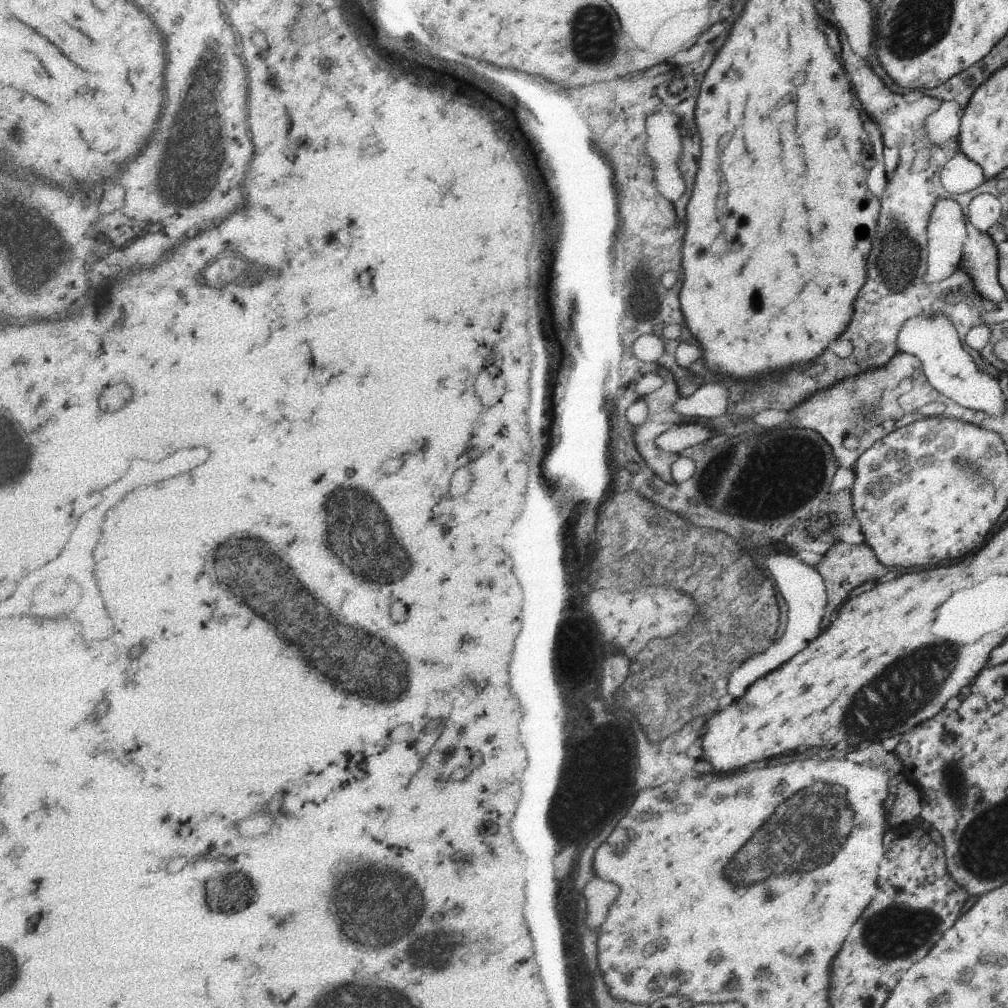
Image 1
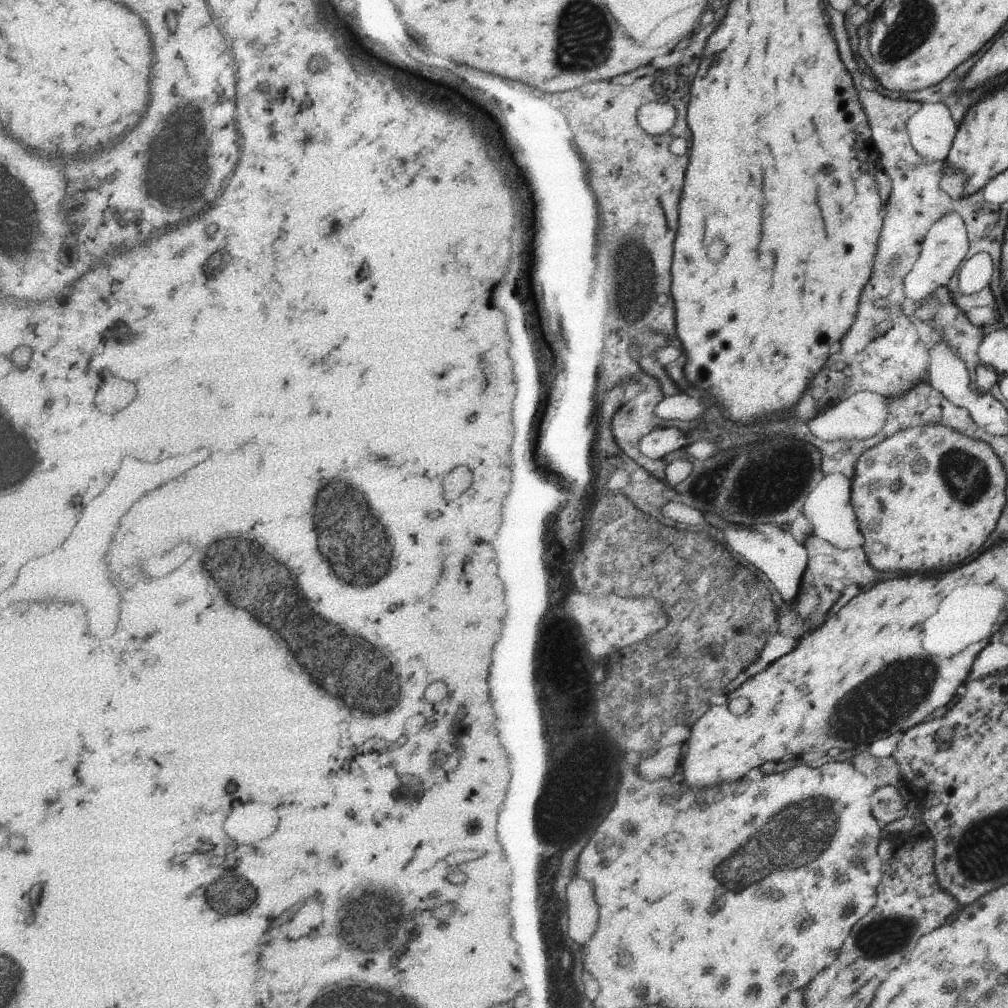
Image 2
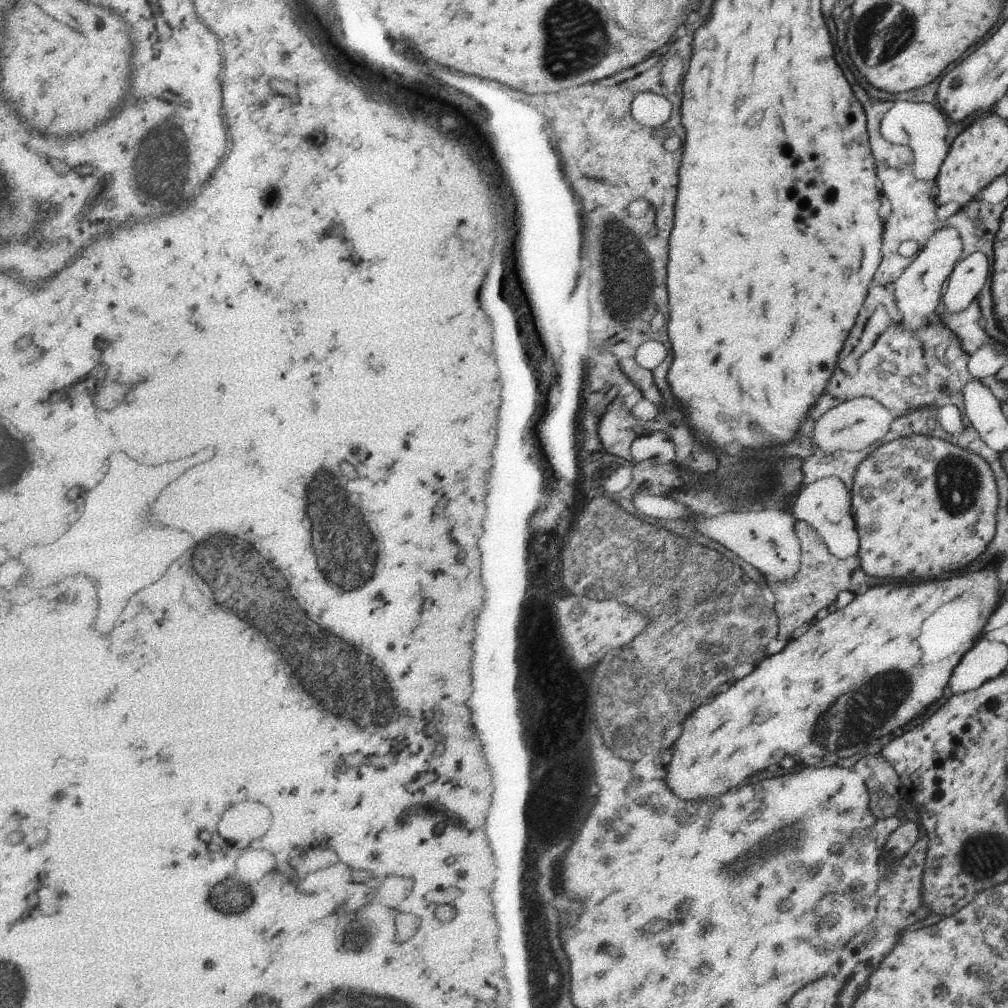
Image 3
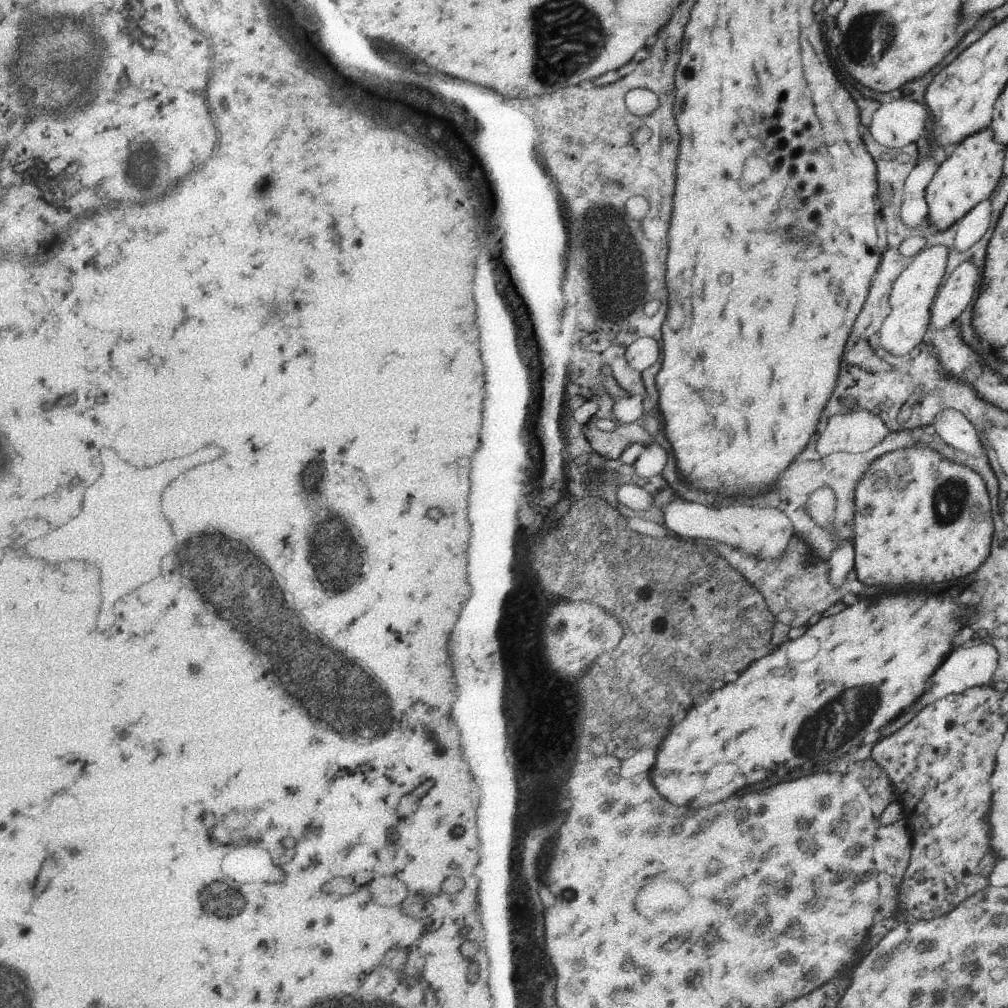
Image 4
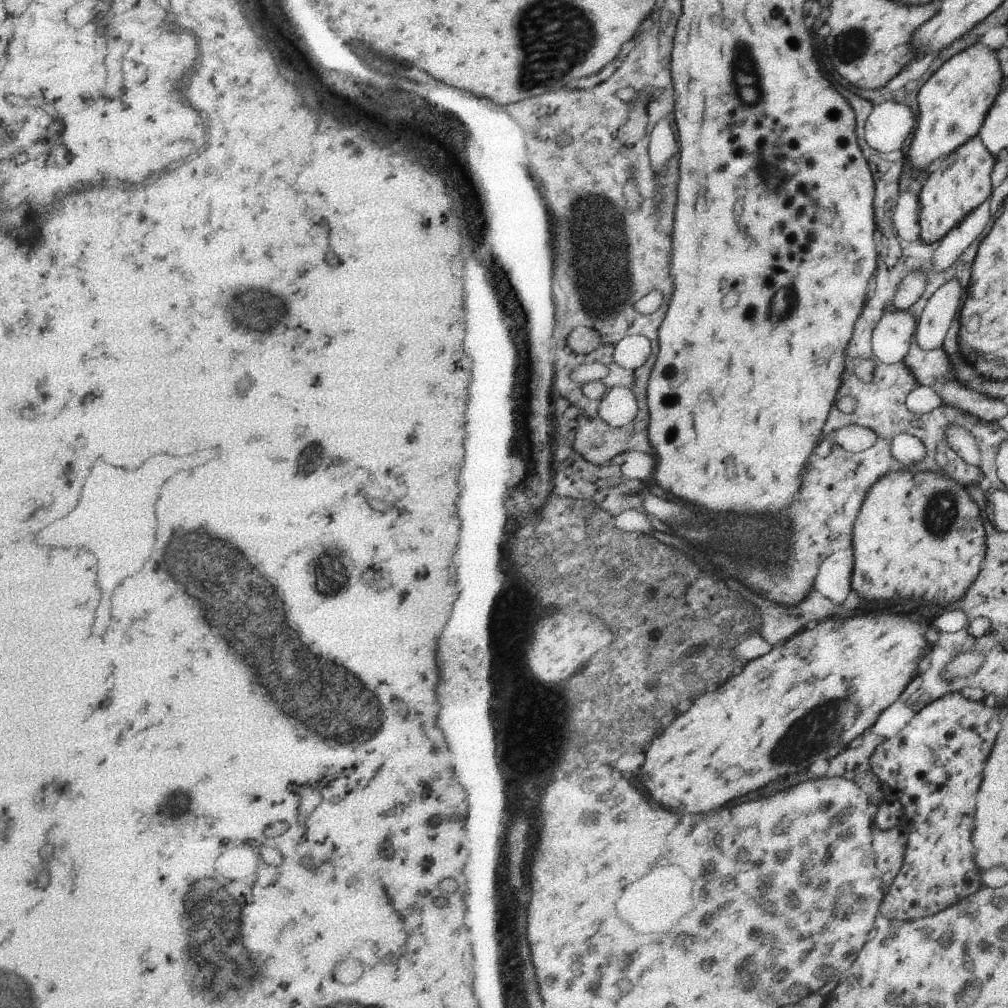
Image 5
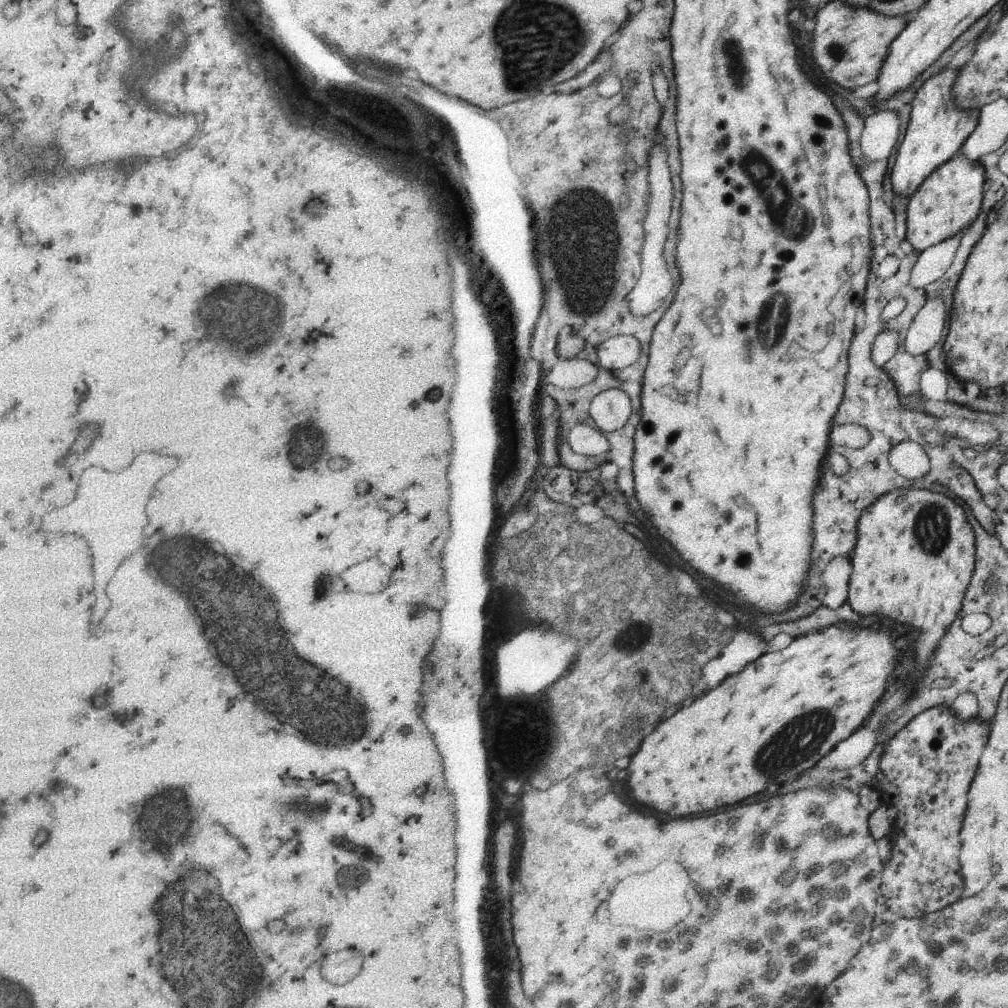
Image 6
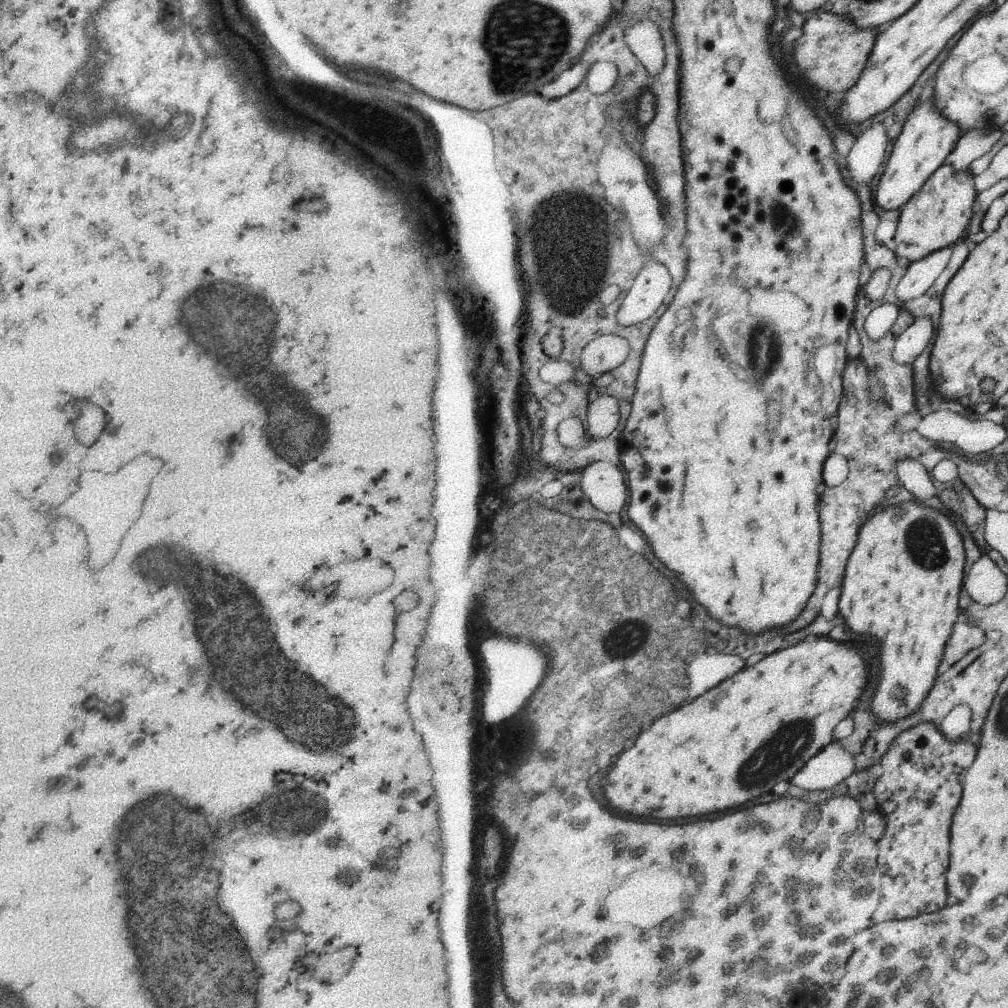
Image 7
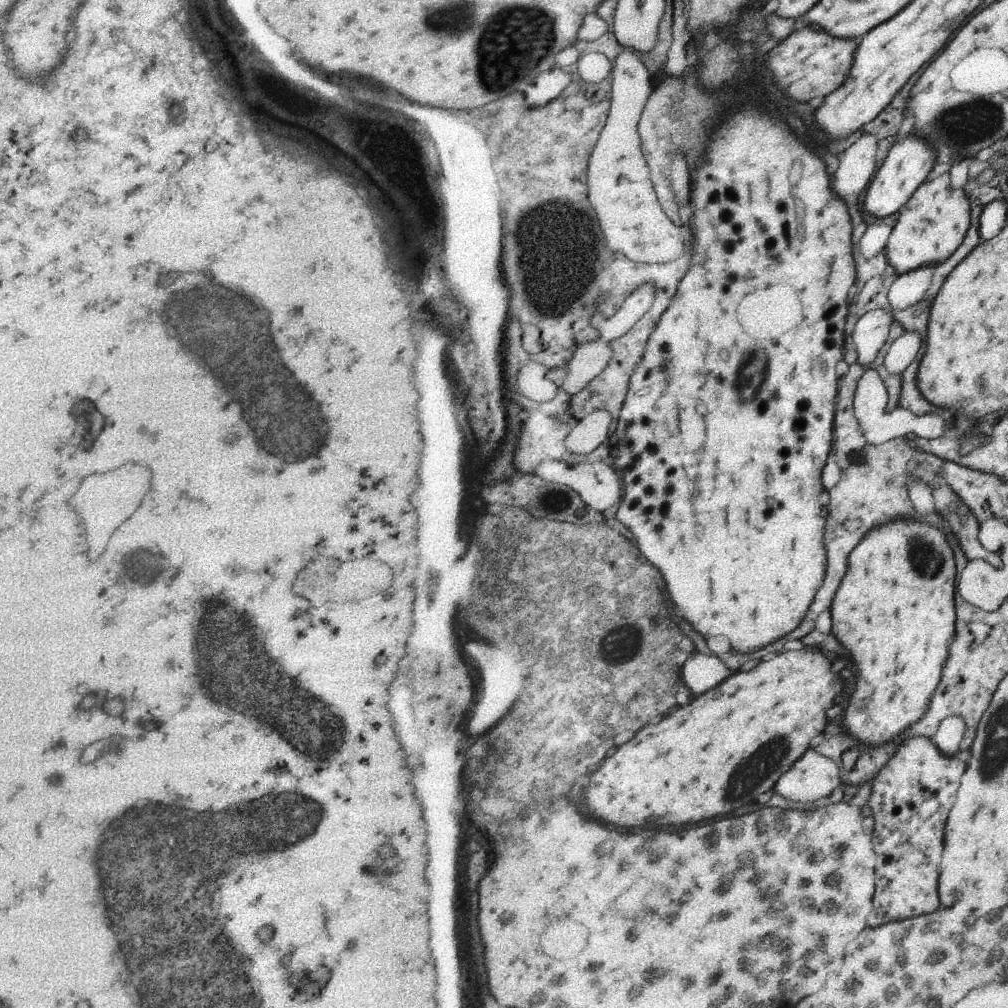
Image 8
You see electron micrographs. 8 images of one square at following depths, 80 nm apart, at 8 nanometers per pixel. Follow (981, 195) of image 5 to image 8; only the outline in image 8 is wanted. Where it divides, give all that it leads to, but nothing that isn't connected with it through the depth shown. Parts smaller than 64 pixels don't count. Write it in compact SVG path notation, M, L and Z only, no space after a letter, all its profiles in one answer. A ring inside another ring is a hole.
M949 172L922 183L899 213L886 246L890 271L898 276L916 271L925 264L934 261L940 264L948 259L961 246L970 226L970 202L965 188L951 189Z

